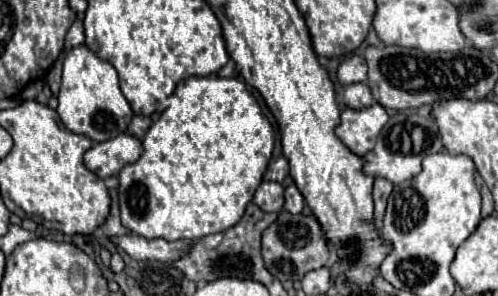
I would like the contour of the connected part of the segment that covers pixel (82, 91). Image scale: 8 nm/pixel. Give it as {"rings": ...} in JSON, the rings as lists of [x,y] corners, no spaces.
{"rings":[[[86,44],[74,46],[66,52],[62,84],[58,94],[58,114],[64,126],[76,134],[84,134],[94,142],[104,142],[128,130],[132,120],[132,108],[118,86],[116,68],[92,52]]]}

